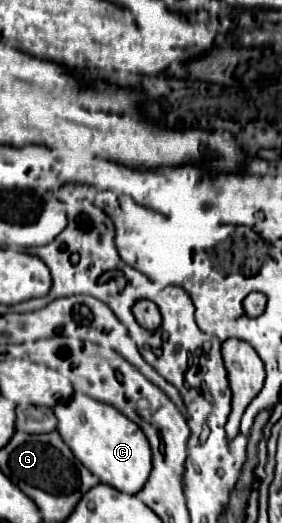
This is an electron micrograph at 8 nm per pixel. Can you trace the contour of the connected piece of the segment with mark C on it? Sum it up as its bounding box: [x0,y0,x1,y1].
[53,394,151,494]

